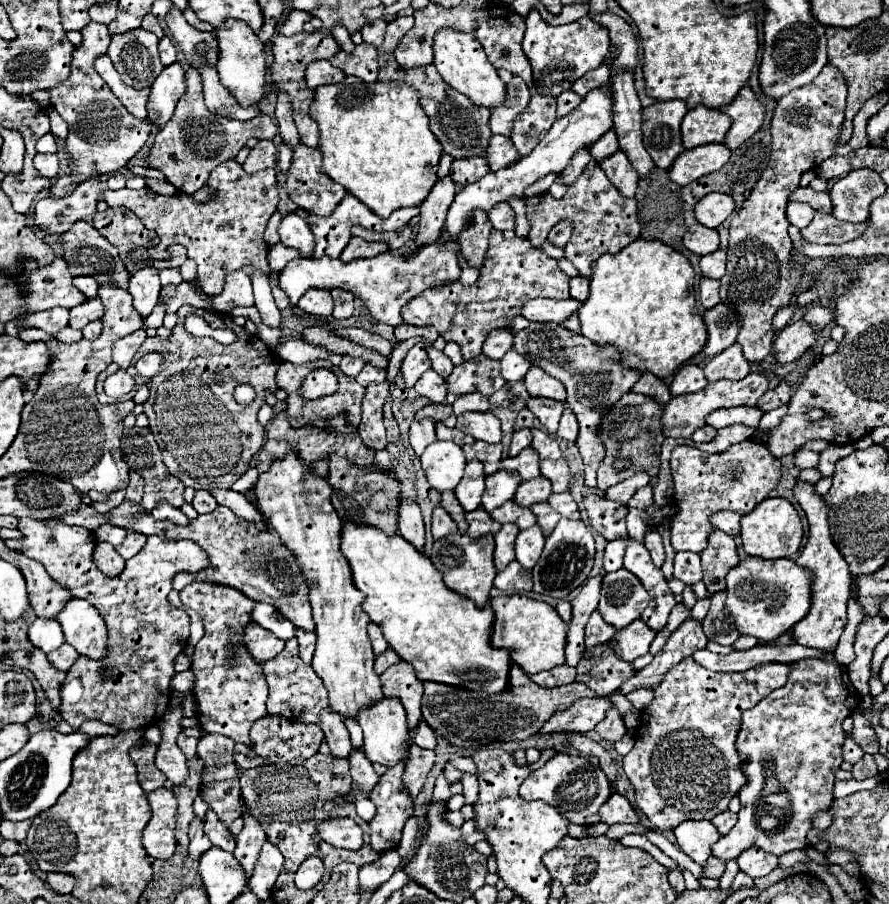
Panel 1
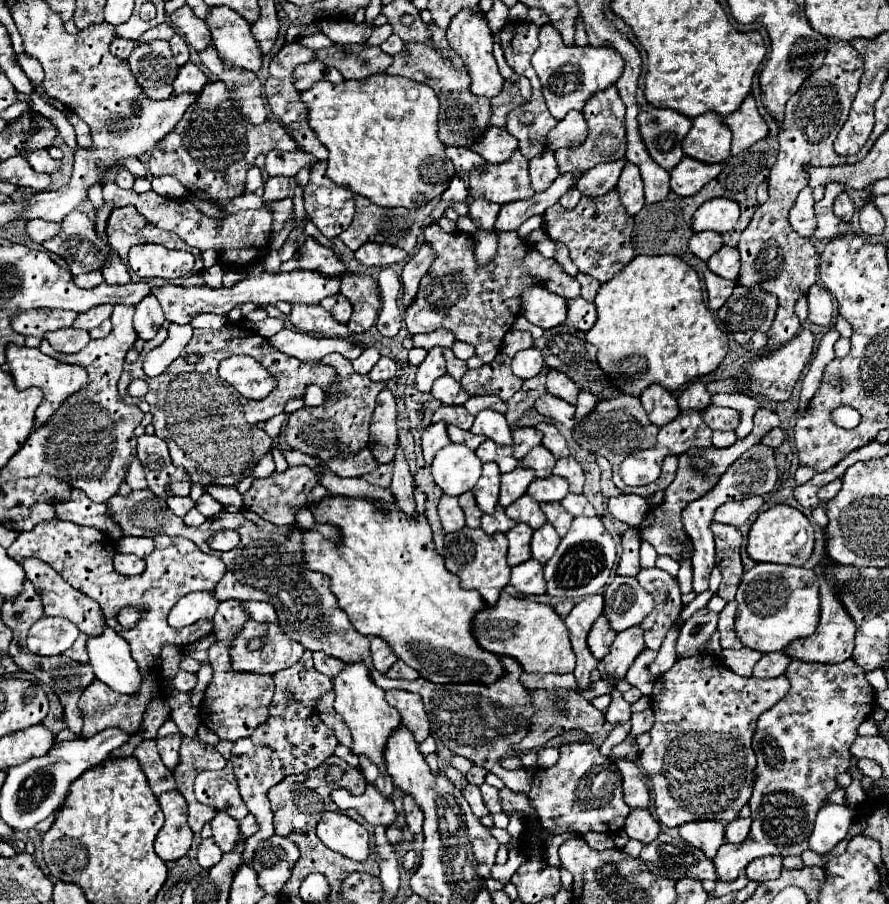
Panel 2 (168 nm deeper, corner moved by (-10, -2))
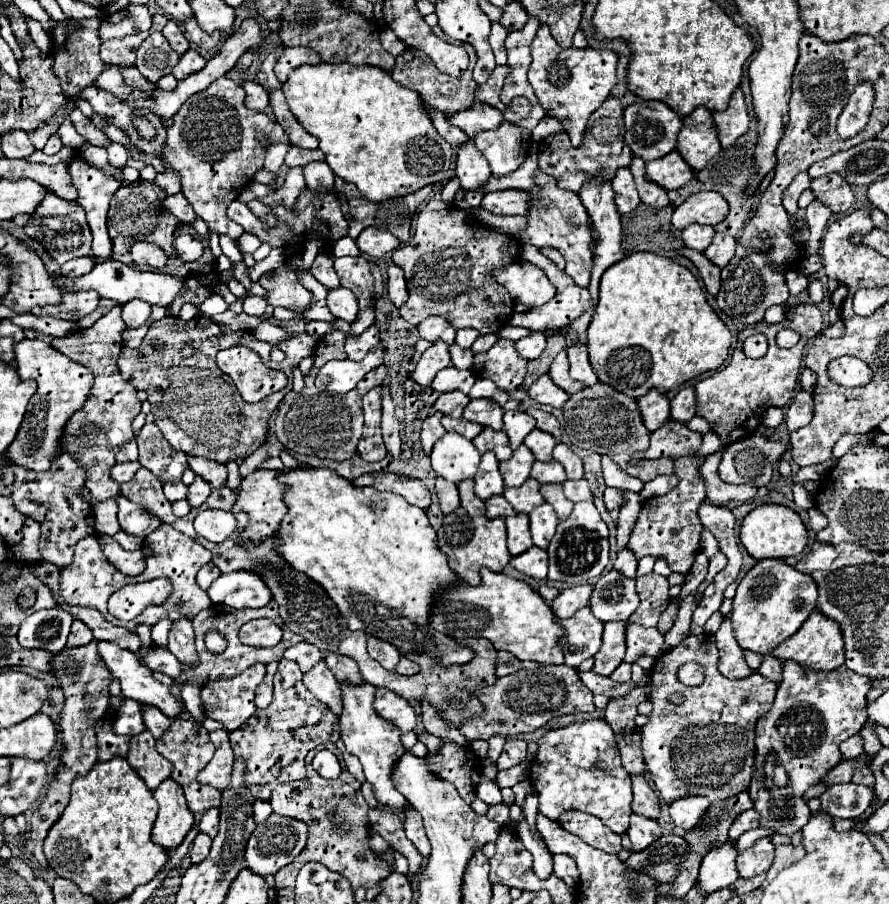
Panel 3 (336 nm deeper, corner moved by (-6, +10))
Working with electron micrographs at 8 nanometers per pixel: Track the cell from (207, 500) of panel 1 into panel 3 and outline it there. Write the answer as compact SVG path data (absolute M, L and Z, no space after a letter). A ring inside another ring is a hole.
M195 478L195 482L189 486L187 500L189 500L189 504L191 504L193 508L197 508L197 506L201 506L203 502L207 502L209 494L211 494L211 486L209 486L205 480Z

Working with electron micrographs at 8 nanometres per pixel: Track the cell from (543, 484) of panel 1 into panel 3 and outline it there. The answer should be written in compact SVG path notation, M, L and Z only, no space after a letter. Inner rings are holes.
M535 460L533 468L531 468L531 478L535 478L539 484L561 484L567 480L565 468L555 460L551 460L551 462Z

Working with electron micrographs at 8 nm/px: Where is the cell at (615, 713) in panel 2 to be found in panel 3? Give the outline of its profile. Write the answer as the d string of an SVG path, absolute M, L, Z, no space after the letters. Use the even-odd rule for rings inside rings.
M621 662L609 678L611 678L611 680L615 680L615 682L625 682L625 680L631 680L631 664Z

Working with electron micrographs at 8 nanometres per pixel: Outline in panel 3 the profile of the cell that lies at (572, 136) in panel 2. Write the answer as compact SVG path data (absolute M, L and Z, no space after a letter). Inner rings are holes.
M545 116L537 126L535 130L531 132L531 138L535 142L541 142L543 138L551 136L551 134L557 134L557 132L565 132L565 122L559 120L559 118L553 118L553 116Z

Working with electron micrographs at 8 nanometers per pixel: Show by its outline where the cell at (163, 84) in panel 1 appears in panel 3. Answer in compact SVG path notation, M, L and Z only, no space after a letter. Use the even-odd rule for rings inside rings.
M187 50L187 52L179 58L179 62L177 62L177 66L173 68L171 74L173 74L177 80L181 80L181 78L187 78L189 74L201 70L205 64L207 64L207 60L205 60L199 52Z

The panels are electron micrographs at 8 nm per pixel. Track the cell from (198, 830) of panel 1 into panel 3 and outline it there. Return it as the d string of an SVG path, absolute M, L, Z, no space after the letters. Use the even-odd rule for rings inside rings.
M199 832L199 836L195 838L195 842L191 846L191 852L189 852L191 862L201 862L209 854L209 850L211 850L211 838L205 832Z

